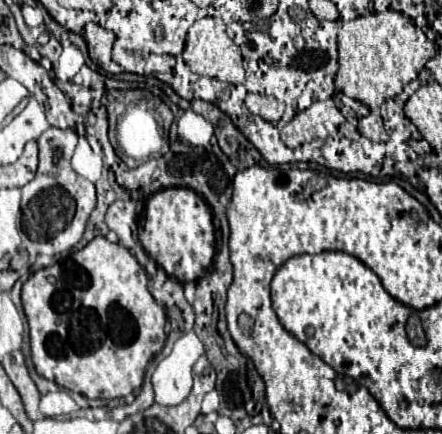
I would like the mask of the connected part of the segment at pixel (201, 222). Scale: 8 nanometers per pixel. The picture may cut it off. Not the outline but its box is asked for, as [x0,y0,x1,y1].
[140,190,214,282]

